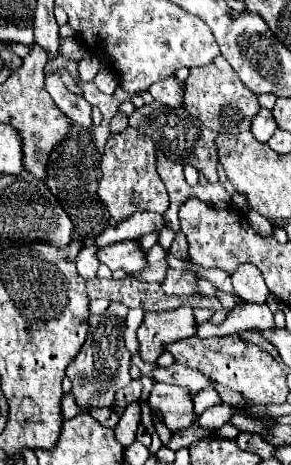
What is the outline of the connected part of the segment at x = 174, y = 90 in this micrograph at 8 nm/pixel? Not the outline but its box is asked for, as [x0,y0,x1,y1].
[147,76,183,106]

